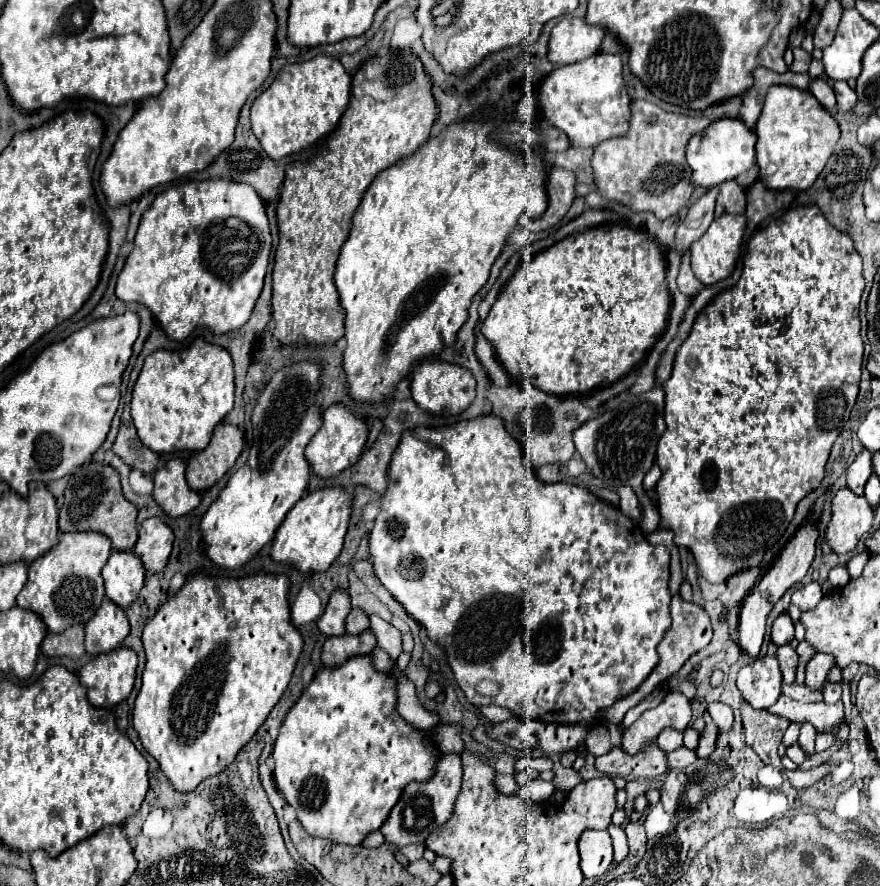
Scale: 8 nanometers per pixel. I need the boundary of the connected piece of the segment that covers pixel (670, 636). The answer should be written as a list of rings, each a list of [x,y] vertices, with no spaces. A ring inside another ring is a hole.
[[[676,595],[676,597],[672,599],[672,605],[670,605],[670,617],[672,617],[672,625],[670,625],[670,629],[666,631],[664,639],[662,639],[660,645],[658,645],[658,657],[660,657],[658,665],[654,667],[654,671],[644,679],[644,683],[642,683],[636,691],[632,691],[630,695],[622,697],[620,701],[616,701],[612,707],[608,707],[608,709],[602,713],[602,723],[620,723],[620,721],[624,719],[624,715],[626,715],[628,709],[632,709],[634,705],[638,705],[638,703],[640,703],[644,697],[648,697],[664,679],[668,679],[672,673],[676,673],[676,671],[686,663],[686,659],[688,659],[692,653],[700,651],[702,647],[706,647],[706,645],[710,643],[710,639],[712,639],[710,619],[708,619],[708,613],[706,613],[700,605],[696,605],[696,603],[686,603],[686,601],[680,599],[680,595]]]

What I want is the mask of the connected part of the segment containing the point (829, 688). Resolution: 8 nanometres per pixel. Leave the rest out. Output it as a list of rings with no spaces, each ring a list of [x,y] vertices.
[[[828,683],[826,687],[824,687],[824,703],[838,703],[840,701],[840,693],[842,693],[842,687],[840,687],[840,683]]]

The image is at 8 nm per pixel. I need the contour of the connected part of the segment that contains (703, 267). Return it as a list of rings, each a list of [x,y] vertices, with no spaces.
[[[724,213],[722,217],[716,217],[710,223],[708,231],[700,239],[696,239],[696,243],[692,243],[692,247],[690,247],[690,253],[692,253],[692,271],[694,271],[694,275],[704,285],[718,283],[718,281],[726,279],[736,269],[736,261],[740,257],[740,247],[742,247],[744,231],[746,231],[746,215]]]

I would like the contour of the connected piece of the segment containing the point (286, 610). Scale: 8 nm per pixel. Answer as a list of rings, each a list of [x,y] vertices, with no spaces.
[[[264,571],[254,573],[252,577],[210,577],[208,573],[196,573],[190,575],[190,579],[182,585],[180,591],[168,593],[168,599],[158,607],[156,615],[146,621],[144,633],[142,633],[142,643],[146,649],[146,667],[142,673],[142,687],[134,703],[134,715],[132,715],[132,725],[144,745],[144,749],[158,761],[162,773],[168,777],[168,781],[174,785],[176,791],[188,793],[196,789],[200,781],[206,777],[222,773],[236,757],[236,753],[256,735],[258,727],[264,723],[272,707],[278,703],[282,697],[284,689],[288,687],[288,681],[292,677],[292,671],[300,659],[304,639],[300,631],[292,625],[290,619],[290,603],[288,603],[288,591],[290,591],[290,577],[288,575],[270,575]]]

